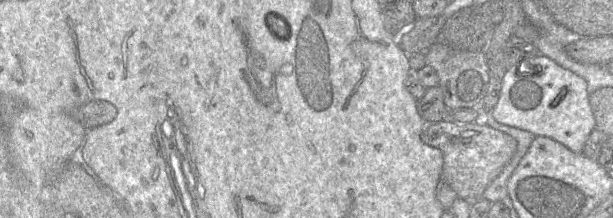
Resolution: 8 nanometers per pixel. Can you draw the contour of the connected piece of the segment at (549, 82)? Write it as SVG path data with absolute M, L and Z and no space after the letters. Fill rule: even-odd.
M537 54L506 70L499 100L492 116L501 124L551 138L574 153L583 153L589 134L596 128L587 82L550 58Z

